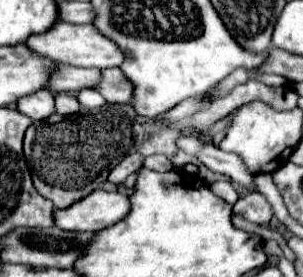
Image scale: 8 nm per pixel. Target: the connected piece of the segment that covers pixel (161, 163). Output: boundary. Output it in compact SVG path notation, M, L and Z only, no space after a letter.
M164 155L146 157L146 159L144 159L144 167L152 169L152 171L172 171L172 169L176 169Z

